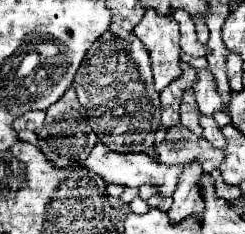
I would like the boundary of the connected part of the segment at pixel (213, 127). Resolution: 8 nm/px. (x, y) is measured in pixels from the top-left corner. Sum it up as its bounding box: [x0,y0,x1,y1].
[201,116,225,148]

